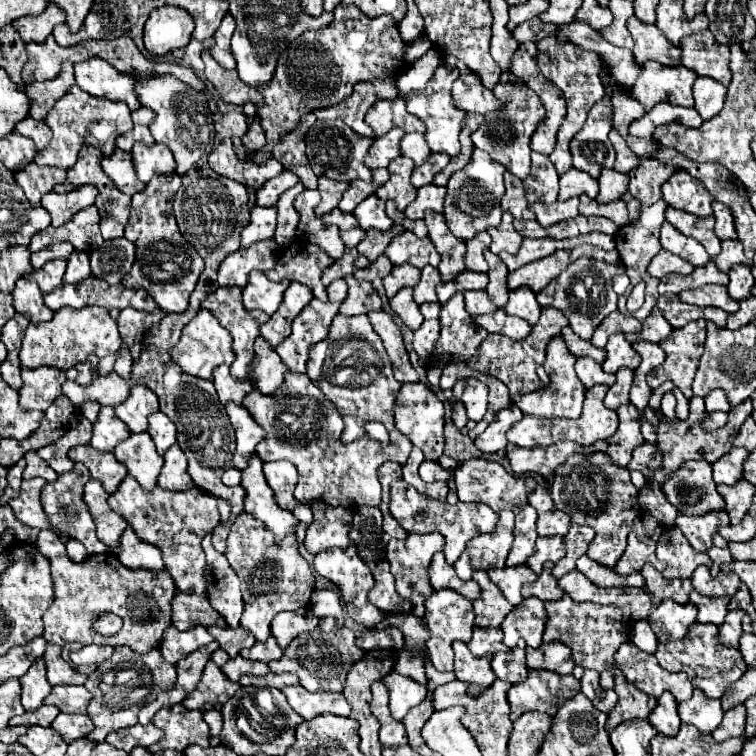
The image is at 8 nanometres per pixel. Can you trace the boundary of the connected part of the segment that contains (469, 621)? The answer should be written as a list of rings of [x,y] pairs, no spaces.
[[[436,590],[432,592],[432,596],[424,602],[426,606],[426,628],[430,630],[430,638],[426,642],[426,652],[428,658],[432,660],[434,668],[438,672],[452,672],[452,662],[454,662],[454,650],[452,650],[452,642],[454,640],[462,640],[462,642],[470,642],[472,638],[472,630],[474,630],[474,610],[472,610],[472,602],[462,598],[458,592],[454,590]]]

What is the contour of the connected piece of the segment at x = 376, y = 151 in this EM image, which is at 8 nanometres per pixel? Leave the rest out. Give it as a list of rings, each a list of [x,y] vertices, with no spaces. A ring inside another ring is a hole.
[[[394,128],[390,130],[388,134],[384,136],[378,136],[374,140],[374,144],[370,146],[368,154],[366,154],[366,166],[370,170],[376,170],[376,168],[386,168],[390,164],[390,160],[398,158],[400,156],[400,140],[402,140],[404,132]]]

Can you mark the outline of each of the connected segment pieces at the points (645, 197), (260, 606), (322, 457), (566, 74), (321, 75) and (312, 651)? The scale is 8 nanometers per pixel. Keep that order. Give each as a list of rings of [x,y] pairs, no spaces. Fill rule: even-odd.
[[[640,160],[640,164],[628,174],[630,176],[628,194],[640,202],[640,218],[636,222],[630,222],[630,224],[618,228],[618,234],[614,234],[614,242],[616,242],[616,250],[622,258],[622,262],[626,264],[626,274],[630,276],[630,288],[634,288],[640,280],[644,280],[646,288],[654,290],[660,282],[660,280],[652,278],[646,272],[646,268],[648,268],[650,260],[662,250],[662,246],[658,242],[658,234],[660,234],[660,226],[664,222],[664,210],[668,208],[668,204],[662,200],[660,188],[674,172],[676,172],[674,166],[666,166],[666,164],[660,164],[654,160]]]
[[[242,512],[230,526],[224,556],[240,578],[240,590],[244,596],[240,624],[250,630],[256,640],[264,642],[270,636],[270,622],[278,612],[306,608],[310,604],[316,578],[310,564],[300,556],[296,534],[288,534],[280,544],[276,544],[274,536],[262,526],[262,522]]]
[[[288,370],[282,386],[274,394],[264,396],[254,388],[248,398],[242,400],[242,406],[266,430],[264,440],[256,446],[256,454],[264,462],[290,460],[298,470],[294,498],[308,506],[320,500],[326,506],[346,506],[348,510],[362,504],[378,506],[378,466],[388,460],[406,464],[406,458],[412,450],[410,440],[398,430],[390,430],[390,442],[386,446],[380,446],[380,442],[370,436],[362,436],[356,442],[344,444],[340,440],[340,434],[344,430],[342,416],[306,374],[294,374]]]
[[[548,36],[548,38],[542,38],[536,42],[536,48],[538,48],[538,68],[540,72],[552,80],[562,92],[564,92],[564,98],[566,98],[566,108],[568,108],[568,114],[564,118],[564,122],[560,124],[560,130],[558,130],[558,140],[556,140],[556,146],[554,146],[554,152],[550,154],[550,160],[554,164],[554,168],[558,170],[558,174],[564,174],[566,170],[572,168],[572,156],[570,156],[570,140],[574,138],[574,134],[582,128],[582,124],[586,122],[586,116],[588,116],[588,110],[594,102],[602,100],[606,96],[602,84],[600,84],[600,78],[598,78],[598,72],[602,70],[602,58],[598,58],[598,54],[594,54],[592,50],[582,50],[580,46],[576,44],[570,44],[570,42],[562,42],[558,40],[558,36]]]
[[[338,4],[334,10],[334,20],[322,30],[304,32],[298,36],[280,54],[274,78],[266,86],[258,86],[258,92],[264,98],[262,106],[258,108],[258,118],[266,132],[268,146],[254,152],[252,160],[264,162],[270,158],[270,152],[280,136],[290,132],[304,114],[346,100],[356,82],[396,76],[398,62],[402,70],[402,54],[404,42],[392,18],[368,18],[356,6]]]
[[[322,618],[316,630],[294,638],[294,642],[290,642],[290,646],[284,648],[284,656],[280,660],[268,662],[268,666],[274,674],[282,674],[282,672],[296,674],[300,686],[306,688],[308,692],[318,692],[318,690],[342,692],[350,666],[364,656],[364,650],[356,648],[354,640],[356,636],[350,628],[338,626],[334,618]]]

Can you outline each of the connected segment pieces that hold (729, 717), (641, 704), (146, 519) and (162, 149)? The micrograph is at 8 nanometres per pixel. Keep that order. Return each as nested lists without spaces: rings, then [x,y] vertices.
[[[738,704],[736,708],[728,710],[724,714],[722,726],[718,726],[718,730],[712,732],[716,742],[722,742],[726,738],[734,738],[734,736],[742,736],[744,734],[744,720],[746,720],[746,708],[742,704]]]
[[[622,672],[614,674],[614,690],[618,694],[618,704],[608,714],[608,722],[606,722],[608,732],[614,730],[620,722],[626,722],[632,718],[648,718],[648,714],[656,706],[656,700],[650,698],[648,694],[638,692],[636,686],[630,686],[630,682],[626,682]]]
[[[130,474],[120,482],[118,490],[110,494],[108,498],[112,510],[122,514],[126,522],[134,528],[134,532],[158,546],[162,550],[164,564],[172,578],[176,580],[176,586],[184,594],[204,594],[206,592],[206,580],[204,580],[204,550],[200,546],[202,538],[210,534],[220,524],[220,512],[216,506],[216,500],[194,486],[194,490],[162,490],[156,486],[154,490],[146,492],[130,478]]]
[[[136,144],[132,148],[132,156],[134,156],[136,174],[144,184],[148,184],[154,176],[176,170],[174,156],[172,156],[170,148],[164,144],[152,144],[152,146]]]

